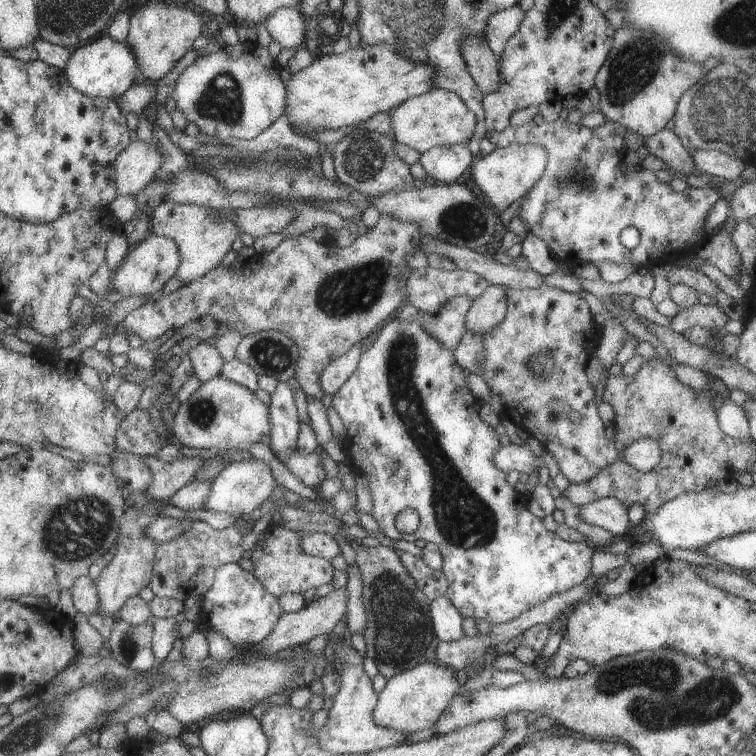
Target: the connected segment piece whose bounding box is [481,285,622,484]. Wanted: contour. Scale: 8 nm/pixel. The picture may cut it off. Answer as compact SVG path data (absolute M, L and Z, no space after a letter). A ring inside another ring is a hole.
M547 285L539 286L539 288L530 289L513 289L505 287L505 316L497 326L493 326L489 332L483 335L483 350L485 353L485 362L483 366L484 374L481 376L490 392L499 394L503 400L503 414L511 416L511 418L526 418L524 420L515 420L519 422L518 426L525 428L529 436L537 439L543 446L543 449L549 453L558 464L559 472L571 483L581 484L593 478L602 468L615 462L617 459L622 460L621 452L614 447L614 442L607 440L603 430L605 425L602 423L600 416L597 416L595 410L595 402L593 402L593 387L589 384L589 379L585 374L585 364L587 360L594 354L599 336L595 332L595 324L591 318L591 312L587 308L585 299L580 298L577 293L570 293L559 288L549 287Z

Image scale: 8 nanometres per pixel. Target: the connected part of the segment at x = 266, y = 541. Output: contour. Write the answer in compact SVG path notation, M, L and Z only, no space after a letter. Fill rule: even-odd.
M272 524L257 535L257 540L251 548L251 561L254 570L252 573L261 582L263 588L273 596L293 594L293 592L305 592L309 588L331 582L333 567L328 560L313 558L305 554L300 548L300 540L303 532L290 524L289 528Z

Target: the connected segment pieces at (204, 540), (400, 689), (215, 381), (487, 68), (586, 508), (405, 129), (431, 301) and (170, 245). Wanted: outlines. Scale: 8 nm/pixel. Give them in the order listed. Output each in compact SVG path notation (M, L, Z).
M193 521L190 527L169 543L159 543L154 552L153 575L149 580L149 588L155 597L165 597L178 601L188 596L202 598L213 586L214 574L220 564L237 563L241 558L241 534L232 524L223 530L214 530L207 523Z
M425 660L386 679L374 706L374 723L407 735L431 727L438 716L446 710L450 700L460 693L462 687L457 683L454 671L451 667Z
M219 374L200 383L187 400L179 403L172 428L182 446L205 448L213 453L248 450L255 442L268 446L269 408L257 399L254 391Z
M481 37L463 39L461 54L482 94L497 90L499 87L498 68L495 67L497 61L486 41Z
M603 497L579 508L580 519L587 524L605 529L615 538L626 536L630 522L626 518L626 508L616 498Z
M437 88L411 97L390 111L391 138L420 154L435 145L467 144L476 124L476 116L459 96Z
M429 266L410 269L406 286L408 303L420 313L434 313L457 296L468 296L474 301L489 288L488 282L473 272L457 268L442 271Z
M149 233L141 242L129 247L119 266L111 273L108 288L109 290L117 290L123 297L133 296L133 294L149 297L157 290L161 290L167 280L174 276L180 258L178 245L175 244L174 240Z

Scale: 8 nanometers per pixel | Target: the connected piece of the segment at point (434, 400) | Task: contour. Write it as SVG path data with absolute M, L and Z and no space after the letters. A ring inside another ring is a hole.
M419 313L409 322L399 322L399 320L394 319L384 325L371 346L361 354L354 374L339 387L337 392L332 394L330 404L345 427L344 443L346 454L349 457L349 467L354 473L364 474L367 478L372 498L372 506L368 514L371 514L377 522L381 534L392 541L406 540L407 542L413 542L417 538L422 538L426 542L436 544L442 556L440 571L445 574L449 585L443 594L445 598L453 604L462 617L472 618L473 620L479 618L479 620L484 620L489 624L498 625L514 619L528 608L549 599L551 595L566 591L568 588L581 583L590 574L590 558L594 548L588 542L564 541L562 537L558 537L557 534L551 532L551 528L547 528L547 524L543 523L543 518L540 519L539 516L535 516L535 512L531 512L531 508L527 508L530 497L527 493L522 493L517 490L516 486L513 486L514 475L503 472L495 466L494 456L501 446L499 444L499 428L491 427L491 424L487 424L487 420L483 420L483 412L479 412L479 408L483 408L484 400L479 400L479 396L475 396L475 392L471 392L471 384L467 383L468 373L470 372L467 369L459 367L459 364L455 362L455 351L449 352L449 350L443 348L443 345L440 345L430 335L430 332L427 332L426 328L423 328L423 320L421 320ZM404 508L413 508L418 514L418 526L415 532L408 535L396 532L393 526L395 516Z

